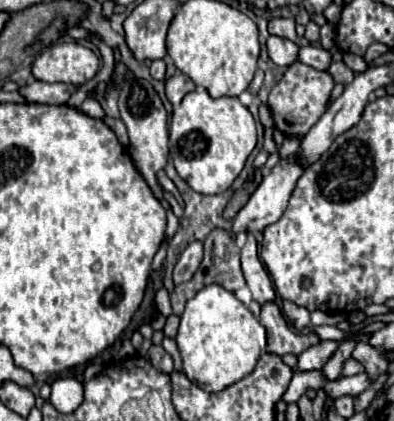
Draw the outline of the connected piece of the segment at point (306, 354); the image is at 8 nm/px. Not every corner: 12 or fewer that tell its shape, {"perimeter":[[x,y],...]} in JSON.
{"perimeter":[[323,341],[299,355],[299,371],[321,369],[339,347]]}

